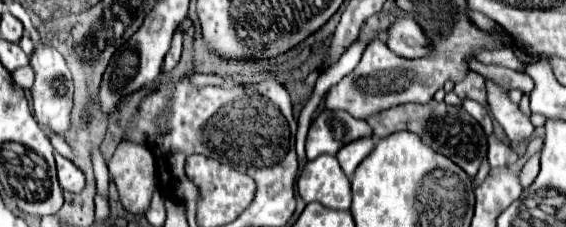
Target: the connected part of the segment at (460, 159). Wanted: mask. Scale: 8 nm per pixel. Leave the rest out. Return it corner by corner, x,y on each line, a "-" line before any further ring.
431,99
425,105
405,103
405,105
397,105
397,107
379,111
377,115
369,115
369,125
373,127
377,139
387,137
397,131
409,131
409,133
419,135
425,145
429,145
433,151
449,157
465,173
469,173
469,177
477,175
483,155
487,153
487,135
483,133
481,125
471,115
467,115
463,107
451,107
451,105
447,105
443,101
439,103
435,99

